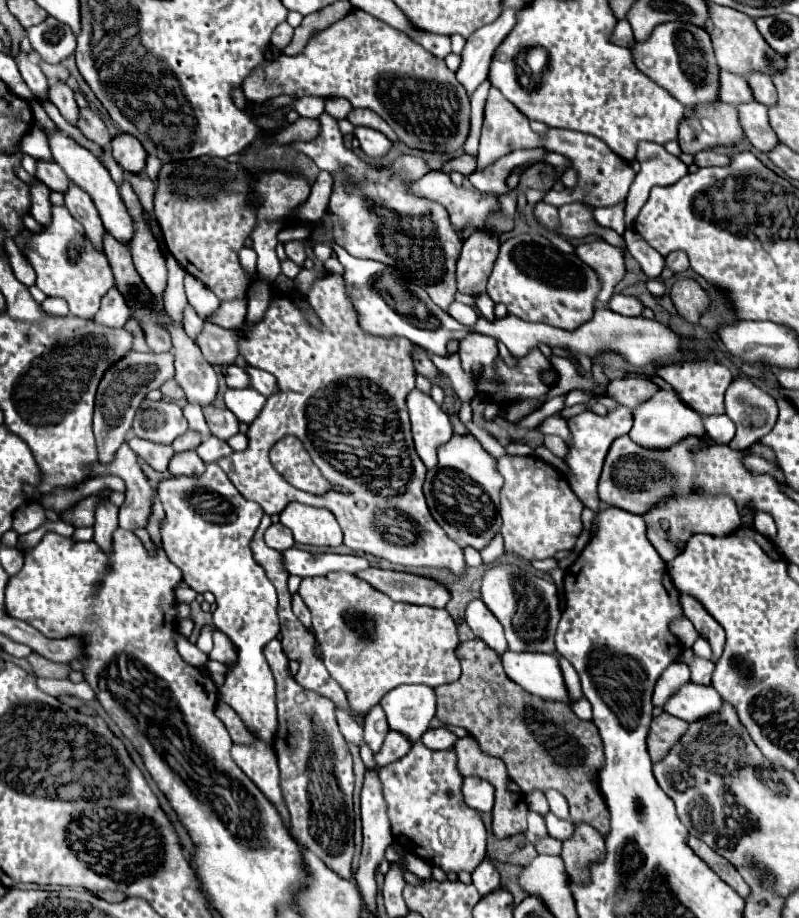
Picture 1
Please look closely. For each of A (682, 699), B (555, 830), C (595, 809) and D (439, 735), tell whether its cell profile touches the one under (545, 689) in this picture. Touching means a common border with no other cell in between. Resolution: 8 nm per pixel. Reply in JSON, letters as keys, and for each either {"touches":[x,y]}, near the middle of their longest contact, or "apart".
{"A":"apart","B":"apart","C":{"touches":[525,689]},"D":"apart"}

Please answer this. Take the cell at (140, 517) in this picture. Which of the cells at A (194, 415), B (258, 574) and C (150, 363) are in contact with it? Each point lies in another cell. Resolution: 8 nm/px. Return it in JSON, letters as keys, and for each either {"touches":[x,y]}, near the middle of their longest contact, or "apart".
{"A":"apart","B":{"touches":[161,481]},"C":{"touches":[114,455]}}

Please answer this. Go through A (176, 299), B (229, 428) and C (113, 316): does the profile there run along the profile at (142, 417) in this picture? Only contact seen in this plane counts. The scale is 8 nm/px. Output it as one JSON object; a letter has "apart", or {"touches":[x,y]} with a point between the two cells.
{"A":"apart","B":"apart","C":"apart"}

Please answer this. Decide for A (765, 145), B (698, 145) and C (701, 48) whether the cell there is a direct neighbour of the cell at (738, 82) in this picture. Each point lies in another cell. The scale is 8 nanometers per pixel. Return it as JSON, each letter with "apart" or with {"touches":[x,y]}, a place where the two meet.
{"A":{"touches":[745,102]},"B":{"touches":[728,103]},"C":{"touches":[718,85]}}

